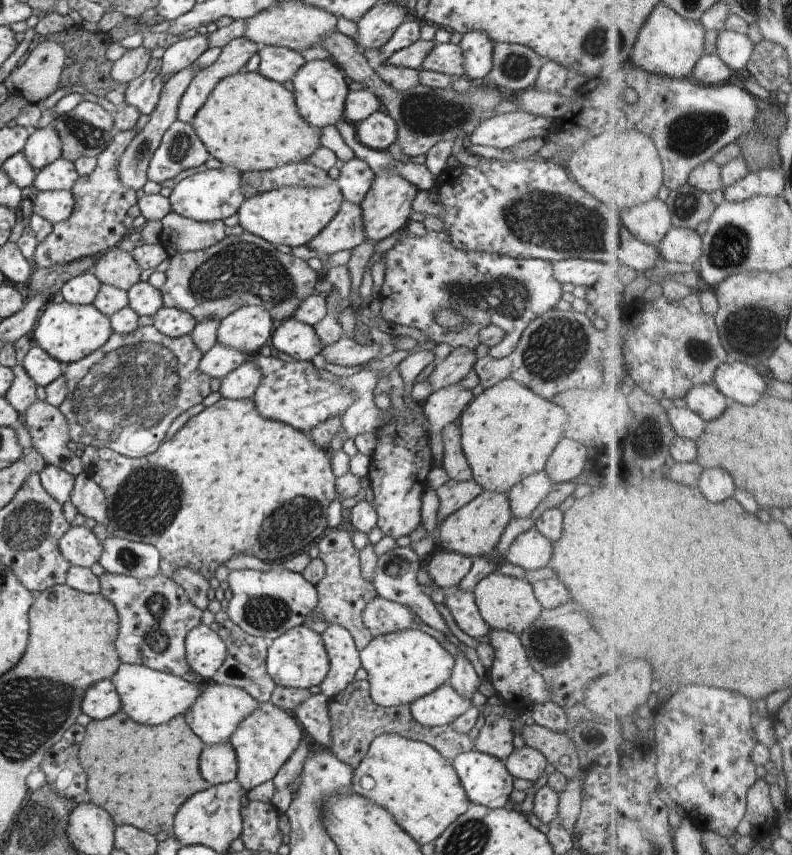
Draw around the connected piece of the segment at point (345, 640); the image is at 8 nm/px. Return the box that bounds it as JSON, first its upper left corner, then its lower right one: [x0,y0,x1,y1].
[318,624,362,700]

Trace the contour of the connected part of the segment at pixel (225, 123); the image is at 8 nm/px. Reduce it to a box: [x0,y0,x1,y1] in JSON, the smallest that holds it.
[191,70,321,173]

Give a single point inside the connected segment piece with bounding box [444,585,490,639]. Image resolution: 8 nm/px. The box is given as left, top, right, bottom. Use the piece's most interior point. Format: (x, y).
(462, 606)

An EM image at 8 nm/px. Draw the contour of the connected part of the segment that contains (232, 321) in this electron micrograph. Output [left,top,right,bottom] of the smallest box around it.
[217,305,276,356]

